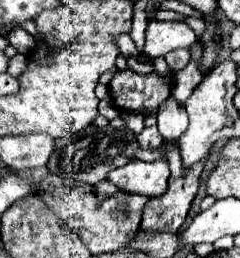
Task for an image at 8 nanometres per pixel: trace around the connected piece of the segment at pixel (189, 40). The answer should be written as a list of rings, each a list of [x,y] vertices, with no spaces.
[[[150,19],[146,27],[146,43],[142,47],[142,55],[156,59],[164,57],[170,51],[190,47],[192,43],[196,43],[196,35],[186,23]]]

